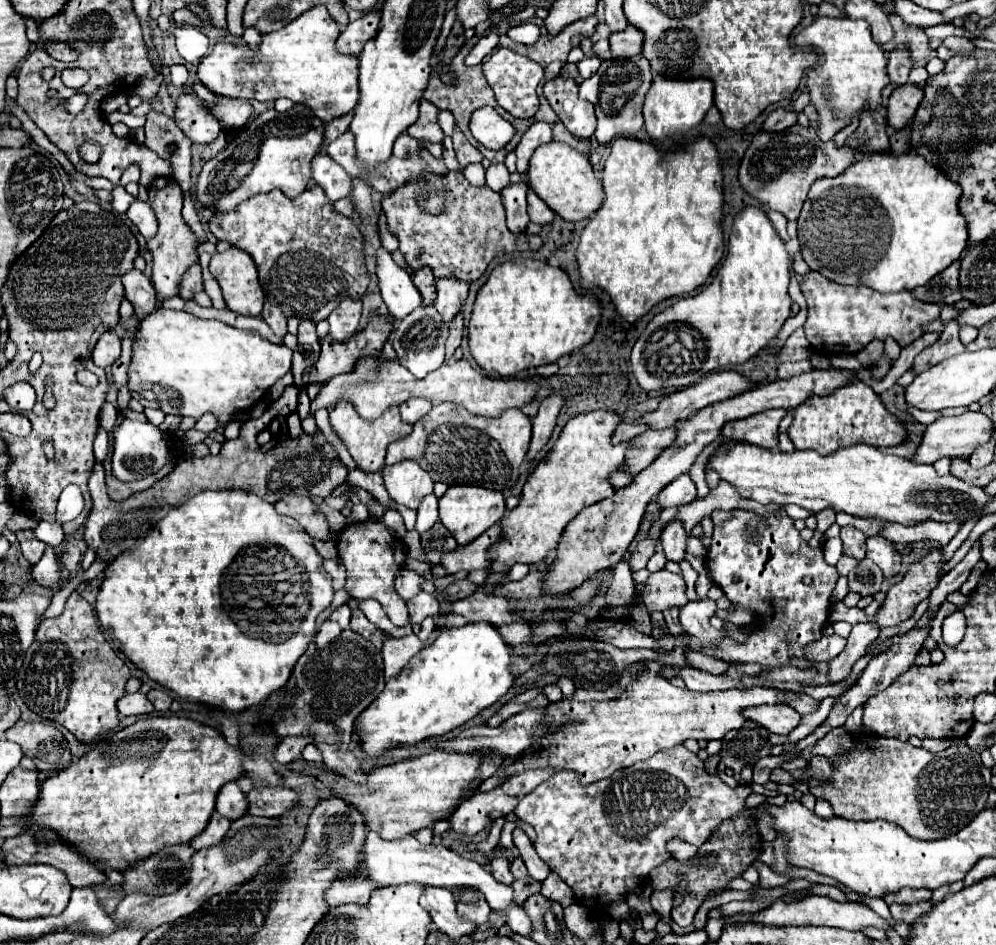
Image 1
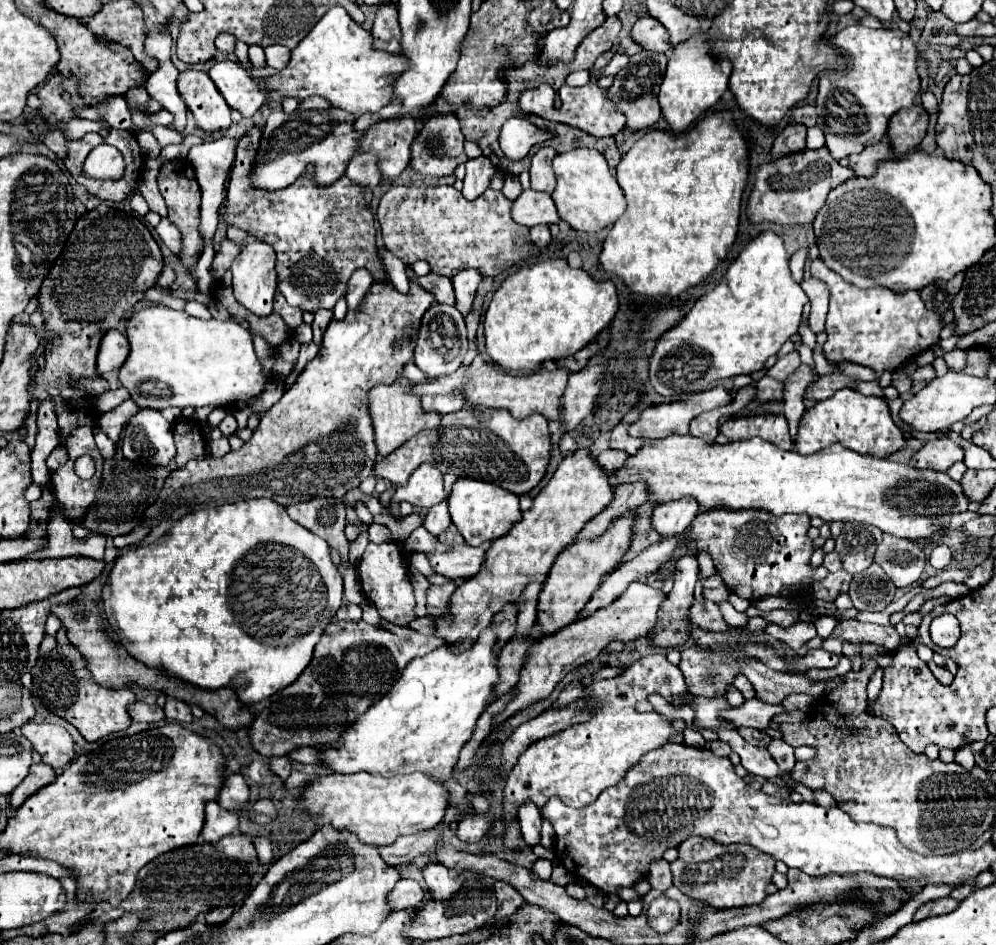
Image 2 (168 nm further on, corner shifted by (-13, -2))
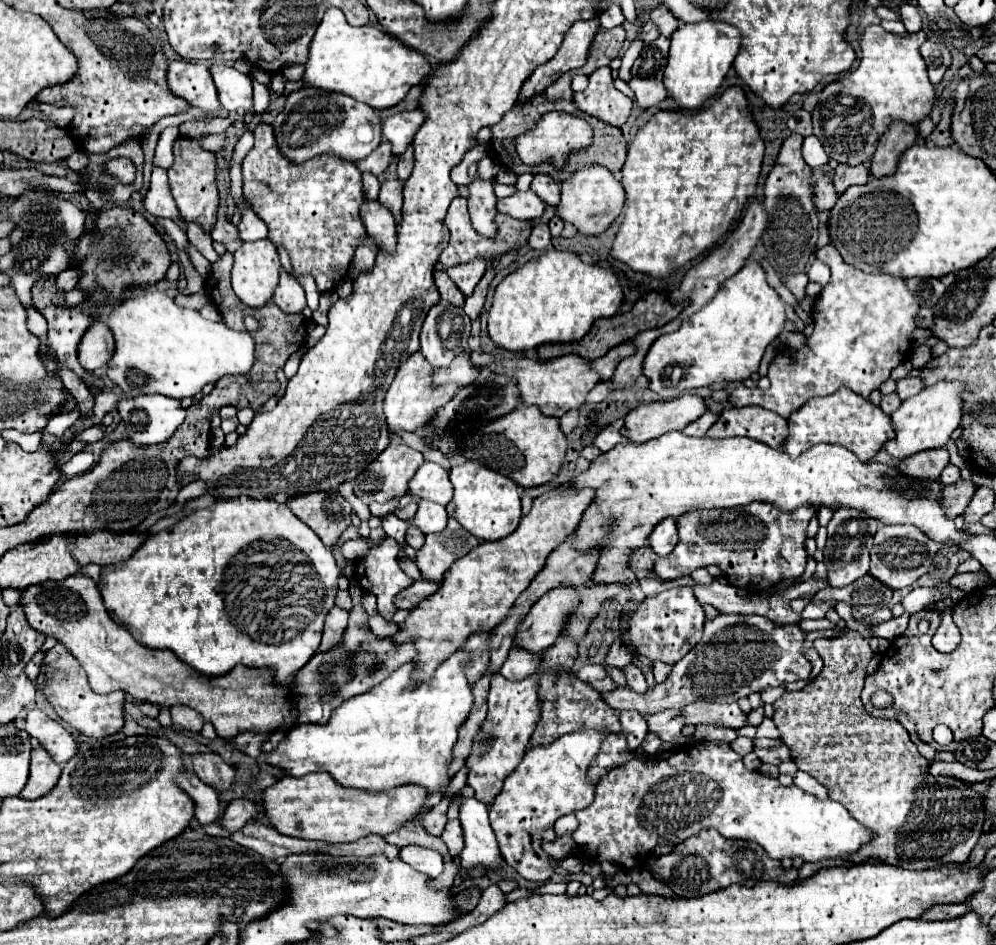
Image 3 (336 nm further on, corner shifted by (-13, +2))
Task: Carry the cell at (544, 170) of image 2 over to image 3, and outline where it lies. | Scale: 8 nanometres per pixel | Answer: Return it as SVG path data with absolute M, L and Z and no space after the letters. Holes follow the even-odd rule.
M538 174L532 180L532 192L542 198L544 204L556 206L560 202L560 186L546 174Z

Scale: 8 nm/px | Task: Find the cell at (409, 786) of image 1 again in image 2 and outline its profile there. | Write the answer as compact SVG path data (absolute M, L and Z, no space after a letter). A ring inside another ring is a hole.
M354 772L330 774L312 780L302 794L300 806L316 818L318 826L332 824L338 830L348 828L358 834L362 842L384 846L394 844L398 836L434 828L438 822L442 822L448 800L450 792L446 790L446 784L422 772L396 774L390 778L370 772Z

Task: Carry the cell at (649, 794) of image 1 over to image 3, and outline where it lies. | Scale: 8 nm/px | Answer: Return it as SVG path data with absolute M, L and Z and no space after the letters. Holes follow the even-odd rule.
M706 740L706 742L694 742L694 744L688 744L688 746L682 746L680 752L672 752L668 760L656 762L656 760L652 760L652 758L642 760L642 758L636 756L636 758L632 758L626 766L620 766L620 768L608 772L608 774L600 780L600 784L596 786L594 802L592 802L588 808L576 812L576 818L578 818L578 822L580 822L578 830L572 834L574 840L576 840L576 844L578 844L578 846L590 848L592 854L594 854L594 860L598 860L598 862L602 862L602 860L616 862L616 864L620 864L620 866L624 866L624 868L628 868L628 870L630 870L630 868L636 868L636 866L644 866L644 862L648 860L648 856L650 856L650 852L652 852L654 846L658 846L658 844L670 844L670 846L674 846L674 844L678 844L678 842L684 842L684 840L690 838L692 834L700 832L702 828L716 828L724 838L740 838L740 840L756 842L756 844L760 844L760 846L762 846L772 858L776 858L776 860L782 860L784 856L788 856L788 858L798 858L798 856L802 856L804 862L818 862L818 860L824 860L824 858L844 858L846 854L858 852L858 850L872 838L870 830L866 830L862 824L858 824L858 822L850 816L850 812L848 812L840 802L834 802L834 800L818 800L816 796L812 796L812 794L800 790L800 788L794 786L794 784L792 784L792 786L782 786L776 778L764 776L764 774L758 772L758 770L756 770L756 772L746 770L746 768L744 768L744 762L742 762L742 756L736 754L736 752L730 748L728 742L708 742L708 740Z

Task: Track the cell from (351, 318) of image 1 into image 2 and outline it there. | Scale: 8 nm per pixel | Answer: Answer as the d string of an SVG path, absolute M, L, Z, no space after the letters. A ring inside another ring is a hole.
M356 270L348 282L348 294L346 294L346 302L348 302L348 308L354 312L362 306L370 286L374 284L372 276L368 270Z

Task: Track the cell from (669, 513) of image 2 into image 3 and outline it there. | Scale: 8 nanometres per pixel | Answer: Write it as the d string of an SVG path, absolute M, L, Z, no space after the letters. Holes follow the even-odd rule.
M666 518L662 520L654 532L650 534L650 548L658 554L658 556L666 556L674 550L678 542L678 530L676 530L676 522L674 518Z

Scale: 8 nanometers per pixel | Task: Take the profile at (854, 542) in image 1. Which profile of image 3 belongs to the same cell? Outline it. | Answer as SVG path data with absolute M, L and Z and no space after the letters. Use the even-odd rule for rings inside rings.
M842 508L834 512L828 524L828 542L824 548L824 564L828 568L828 584L832 588L848 586L850 582L856 582L858 578L868 574L870 546L872 546L876 528L878 528L878 522L874 522L874 518L866 518L866 514L862 514L860 510Z

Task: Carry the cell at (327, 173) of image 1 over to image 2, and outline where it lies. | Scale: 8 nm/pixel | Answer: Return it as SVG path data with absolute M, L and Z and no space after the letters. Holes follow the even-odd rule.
M356 154L348 162L344 176L362 188L370 188L370 190L376 188L380 184L380 174L374 162L374 154Z

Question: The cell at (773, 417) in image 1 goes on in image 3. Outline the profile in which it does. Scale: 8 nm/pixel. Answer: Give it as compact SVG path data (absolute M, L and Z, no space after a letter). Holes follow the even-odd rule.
M760 406L744 408L726 408L716 424L706 432L708 438L728 438L728 436L746 436L758 442L764 442L772 448L782 448L788 436L788 422Z

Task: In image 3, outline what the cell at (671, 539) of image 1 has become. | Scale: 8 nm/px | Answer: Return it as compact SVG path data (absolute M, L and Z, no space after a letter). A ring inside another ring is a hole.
M684 586L684 588L672 588L660 592L652 598L644 598L644 602L630 618L628 634L632 646L636 646L634 648L636 654L642 654L652 662L660 660L664 664L676 664L700 642L702 624L704 624L704 610L694 598L692 590Z

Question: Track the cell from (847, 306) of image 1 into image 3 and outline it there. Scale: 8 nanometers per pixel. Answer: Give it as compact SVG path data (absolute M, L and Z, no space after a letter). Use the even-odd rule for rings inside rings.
M832 244L816 250L816 258L830 266L832 278L814 300L812 336L808 336L804 348L776 354L768 368L768 390L742 388L742 382L730 382L726 392L732 406L754 404L788 418L812 396L828 396L840 386L868 398L890 378L890 370L898 366L910 350L910 336L916 330L914 316L920 306L902 278L866 274L846 264Z

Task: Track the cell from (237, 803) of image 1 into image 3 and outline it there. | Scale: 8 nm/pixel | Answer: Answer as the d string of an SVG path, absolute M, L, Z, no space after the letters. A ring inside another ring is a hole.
M192 754L192 768L196 776L214 790L228 790L234 780L234 768L218 754Z

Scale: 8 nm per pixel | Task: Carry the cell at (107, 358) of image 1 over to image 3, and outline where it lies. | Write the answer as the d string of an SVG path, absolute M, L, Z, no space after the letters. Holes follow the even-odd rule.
M94 322L78 344L78 360L84 370L94 372L108 364L114 354L114 336L104 322Z

